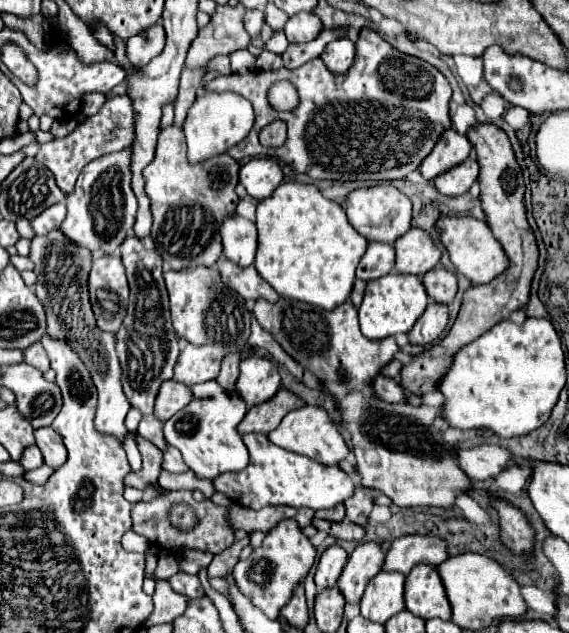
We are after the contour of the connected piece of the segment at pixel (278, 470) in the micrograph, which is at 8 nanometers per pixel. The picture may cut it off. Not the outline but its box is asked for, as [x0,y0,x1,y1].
[214,433,354,509]

